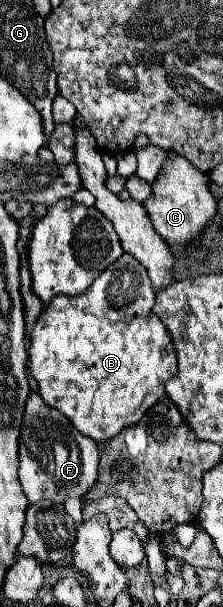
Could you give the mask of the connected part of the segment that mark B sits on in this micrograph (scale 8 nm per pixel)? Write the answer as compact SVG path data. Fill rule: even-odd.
M124 253L116 263L112 263L106 271L102 271L98 275L98 279L90 285L90 289L82 295L76 295L76 297L68 297L68 295L56 295L50 305L46 307L46 311L40 313L40 317L36 319L36 325L34 329L30 331L30 349L28 349L28 369L30 369L30 375L36 379L38 383L38 393L42 395L42 399L46 401L46 405L50 407L56 407L62 415L66 415L70 419L70 423L80 431L84 433L86 437L92 437L96 443L104 443L104 441L110 441L110 437L118 435L122 429L138 423L146 409L150 409L158 399L164 397L164 383L168 379L172 379L176 375L176 351L174 351L174 345L170 341L170 333L164 329L162 321L152 313L152 307L154 307L154 289L150 285L150 279L148 279L148 273L146 273L146 267L142 263L138 263L132 255Z

